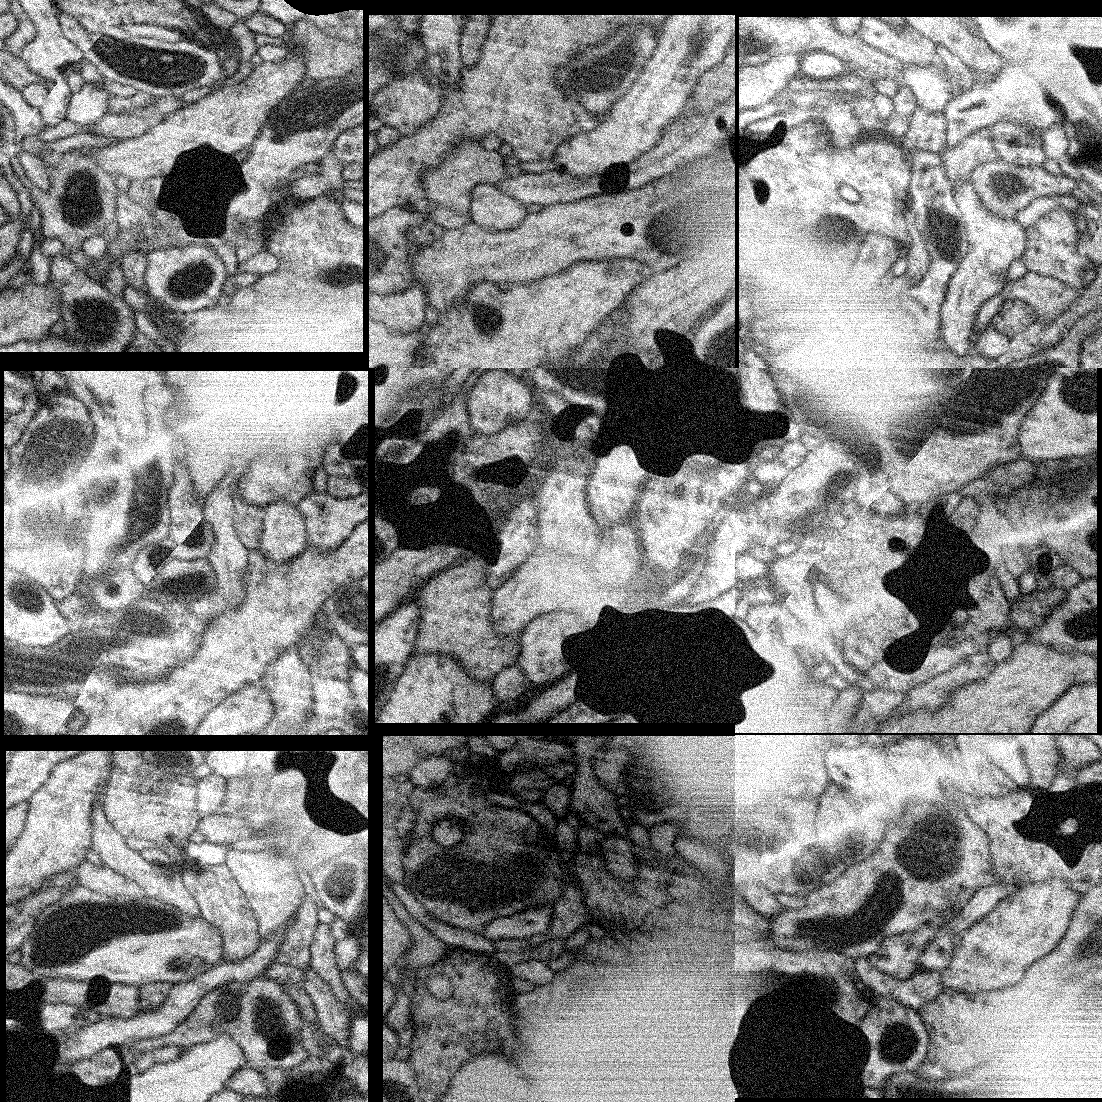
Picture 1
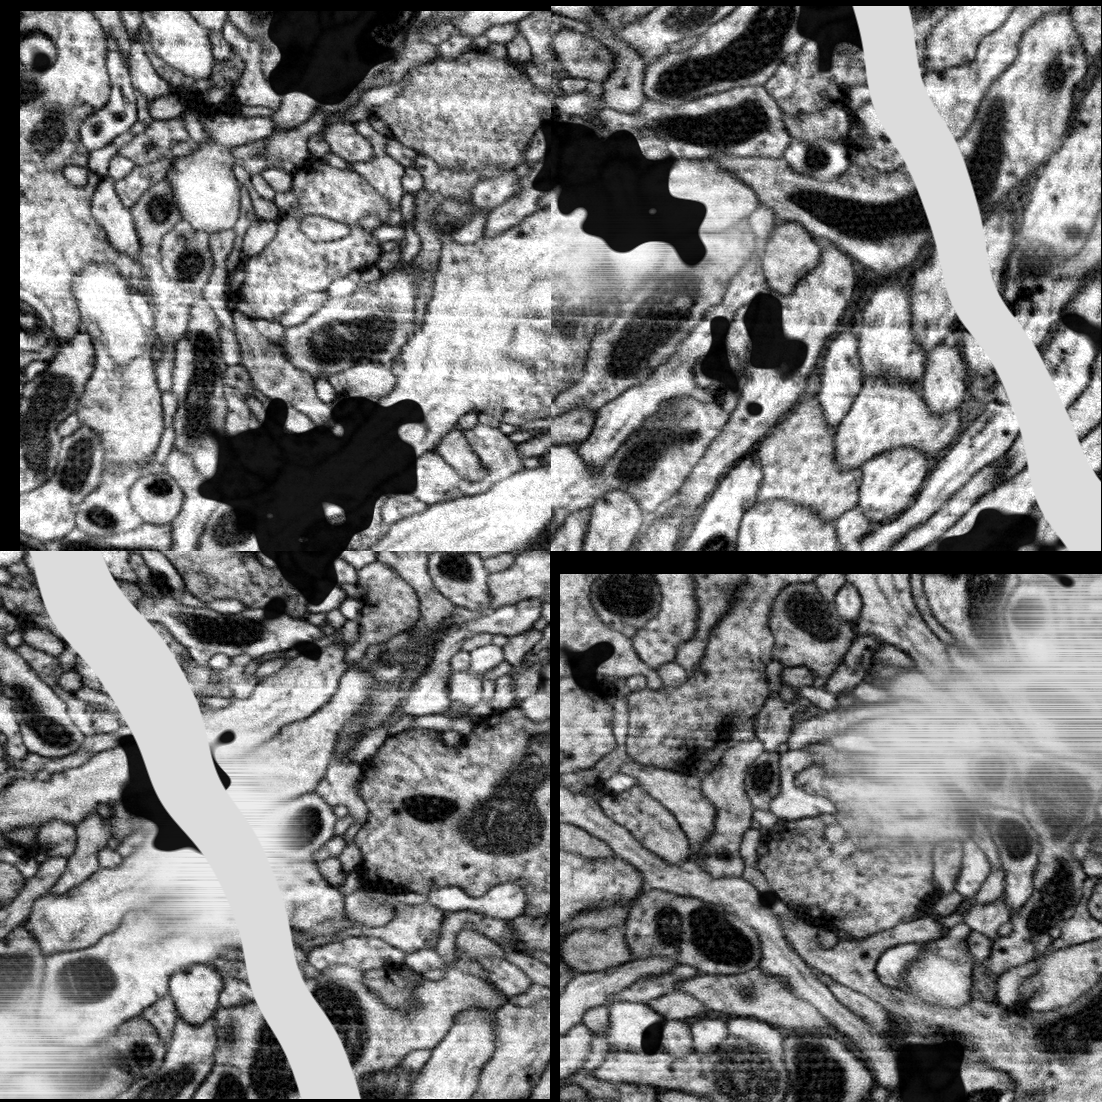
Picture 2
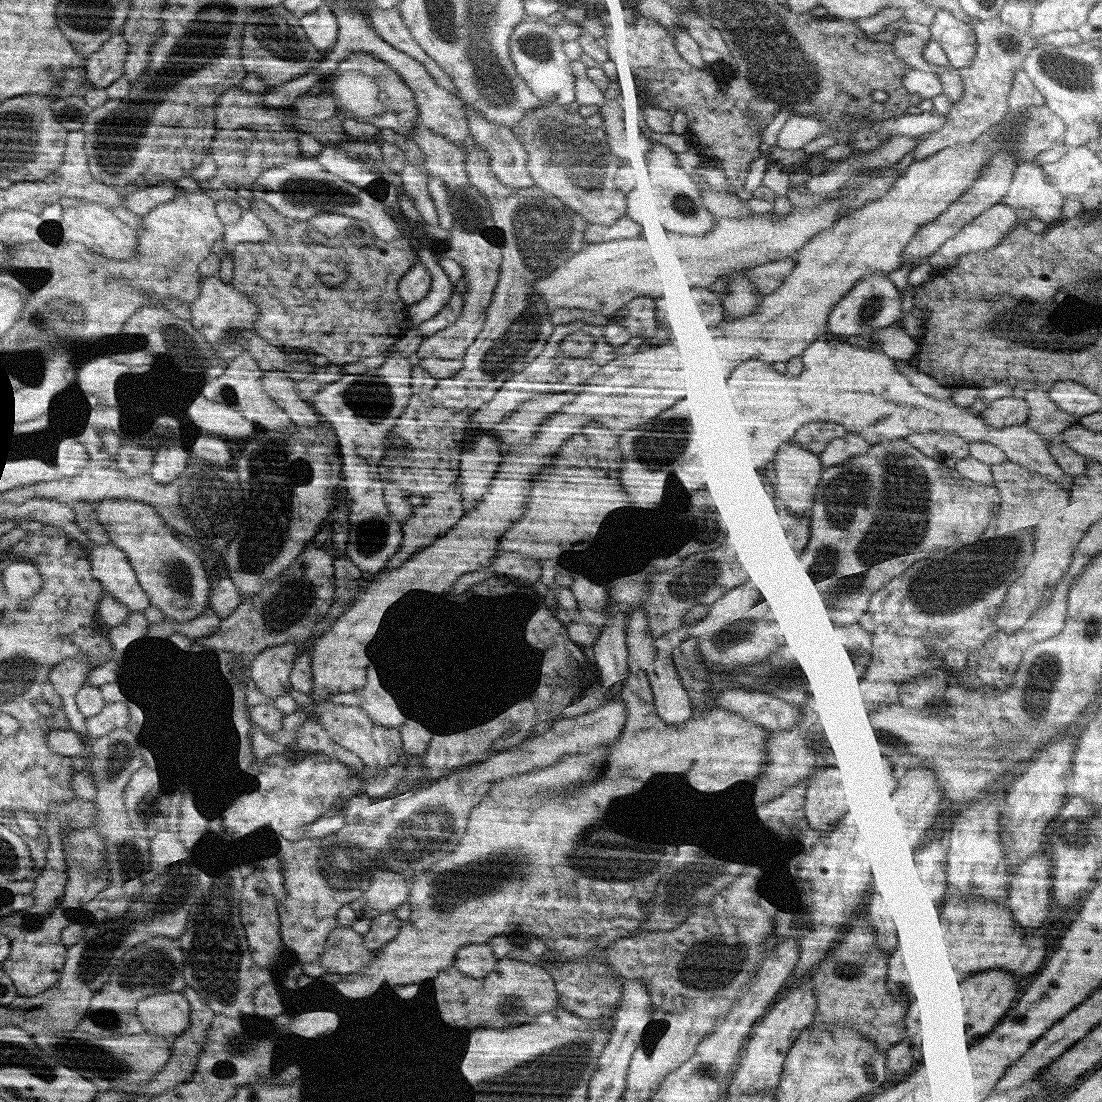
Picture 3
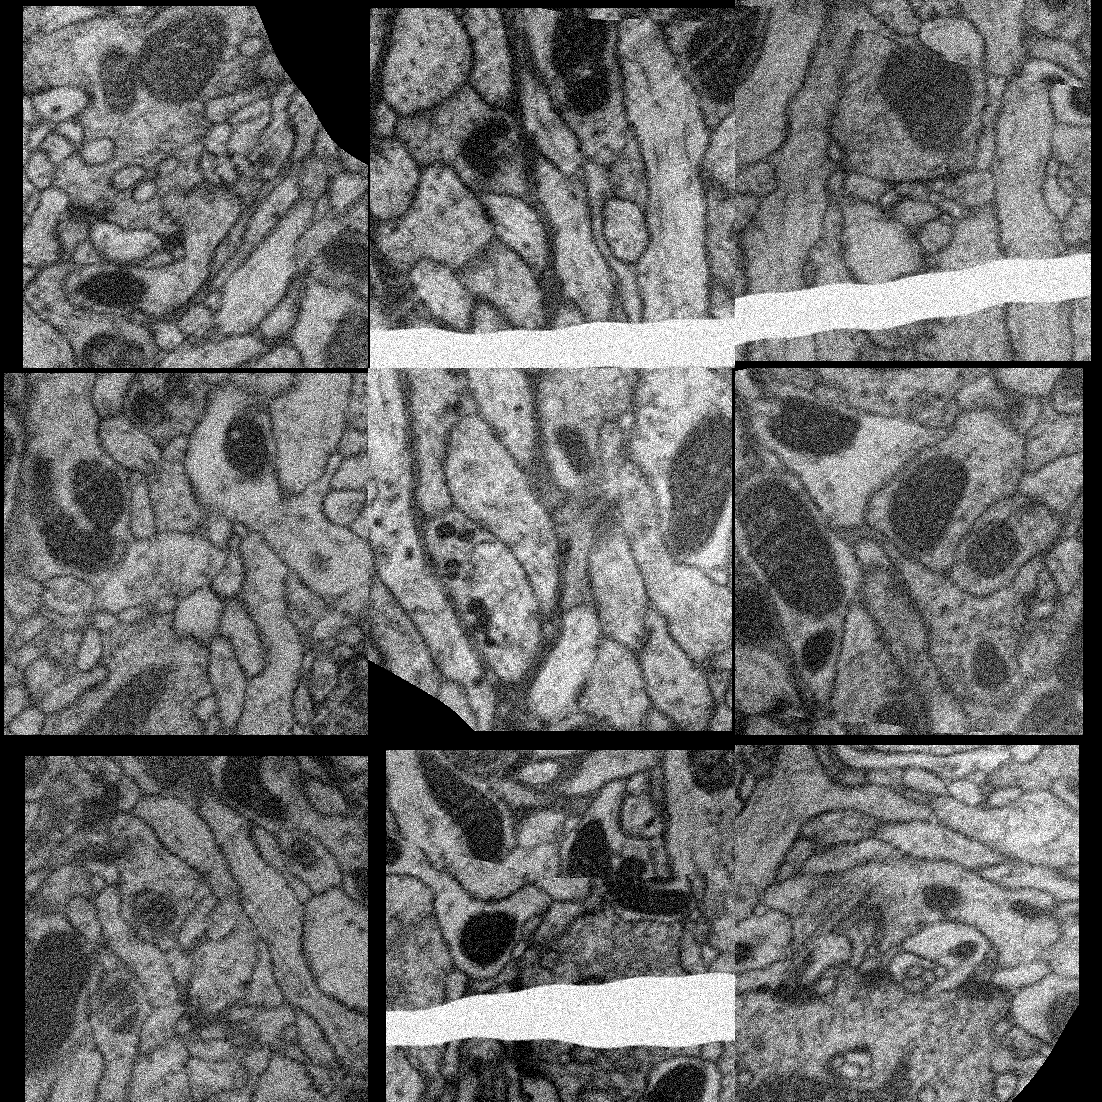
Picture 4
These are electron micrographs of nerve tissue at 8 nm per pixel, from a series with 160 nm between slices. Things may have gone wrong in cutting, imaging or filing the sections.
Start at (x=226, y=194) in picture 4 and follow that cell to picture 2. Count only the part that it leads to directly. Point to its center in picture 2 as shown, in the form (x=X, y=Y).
(x=175, y=36)

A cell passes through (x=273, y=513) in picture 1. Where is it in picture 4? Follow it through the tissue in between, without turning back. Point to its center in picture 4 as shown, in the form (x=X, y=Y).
(x=177, y=827)

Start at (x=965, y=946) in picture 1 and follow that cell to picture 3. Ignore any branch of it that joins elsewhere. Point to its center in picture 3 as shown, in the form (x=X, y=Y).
(x=1033, y=512)

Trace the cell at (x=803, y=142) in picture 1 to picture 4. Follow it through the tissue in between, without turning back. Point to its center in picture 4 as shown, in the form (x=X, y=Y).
(x=635, y=961)

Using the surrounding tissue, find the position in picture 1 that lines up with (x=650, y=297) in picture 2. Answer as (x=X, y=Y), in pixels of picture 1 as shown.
(x=717, y=66)

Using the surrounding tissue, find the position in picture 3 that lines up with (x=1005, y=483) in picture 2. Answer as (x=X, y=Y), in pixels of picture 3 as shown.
(x=1082, y=1030)

